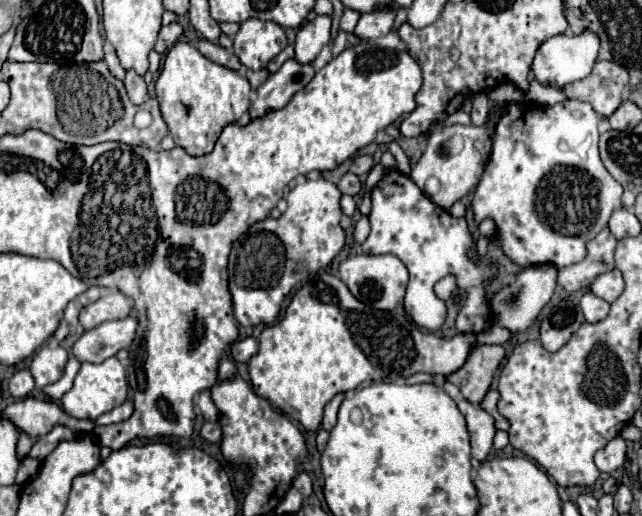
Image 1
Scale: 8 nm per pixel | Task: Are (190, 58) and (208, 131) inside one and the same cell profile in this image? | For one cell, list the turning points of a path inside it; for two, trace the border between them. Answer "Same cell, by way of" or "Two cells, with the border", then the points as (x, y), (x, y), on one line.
Same cell, by way of (201, 73), (197, 89)

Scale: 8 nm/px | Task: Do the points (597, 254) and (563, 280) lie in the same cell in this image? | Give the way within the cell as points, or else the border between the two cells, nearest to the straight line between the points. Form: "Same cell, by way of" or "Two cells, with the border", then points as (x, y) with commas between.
Same cell, by way of (579, 269)

